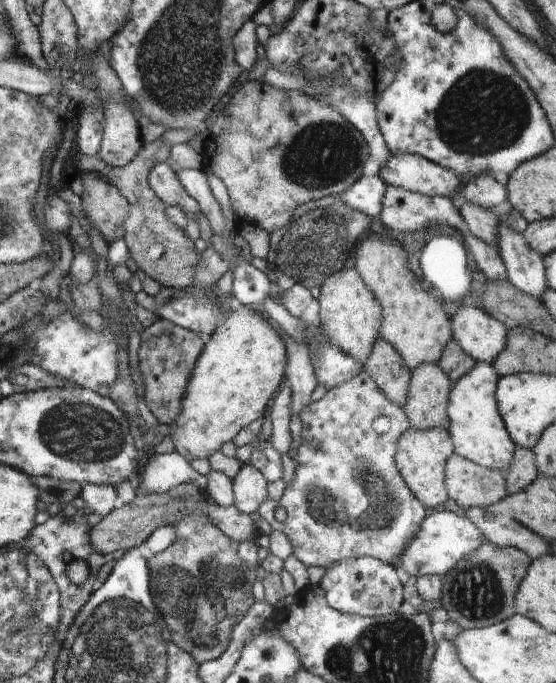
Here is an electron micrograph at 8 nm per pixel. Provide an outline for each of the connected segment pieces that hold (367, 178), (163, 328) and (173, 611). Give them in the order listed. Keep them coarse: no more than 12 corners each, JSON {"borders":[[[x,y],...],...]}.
{"borders":[[[376,166],[340,198],[352,209],[377,220],[388,184]],[[165,319],[145,328],[141,391],[158,423],[181,414],[206,338]],[[193,483],[181,499],[174,544],[149,559],[149,590],[173,644],[200,666],[224,653],[255,602]]]}

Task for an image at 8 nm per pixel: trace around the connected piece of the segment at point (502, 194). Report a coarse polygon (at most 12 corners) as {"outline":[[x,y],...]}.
{"outline":[[492,175],[465,179],[454,202],[491,210],[507,200]]}

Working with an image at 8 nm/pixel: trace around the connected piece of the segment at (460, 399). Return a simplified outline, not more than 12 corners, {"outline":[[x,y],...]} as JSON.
{"outline":[[478,361],[453,384],[455,454],[505,474],[517,446],[498,411],[499,380]]}

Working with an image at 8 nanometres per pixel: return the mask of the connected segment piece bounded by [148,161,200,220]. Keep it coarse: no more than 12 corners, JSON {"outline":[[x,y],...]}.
{"outline":[[169,161],[154,164],[148,181],[165,206],[196,220],[200,208]]}

